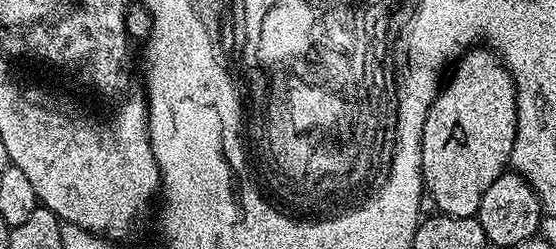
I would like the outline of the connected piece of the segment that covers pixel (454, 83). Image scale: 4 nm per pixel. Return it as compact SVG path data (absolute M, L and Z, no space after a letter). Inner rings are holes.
M475 46L463 52L453 68L454 73L451 76L449 73L424 122L422 182L429 199L430 196L434 199L438 207L435 209L439 213L447 216L474 216L480 206L480 198L484 198L484 190L488 190L488 186L492 186L492 182L496 182L496 178L507 171L510 162L518 125L516 86L506 65L485 46Z

